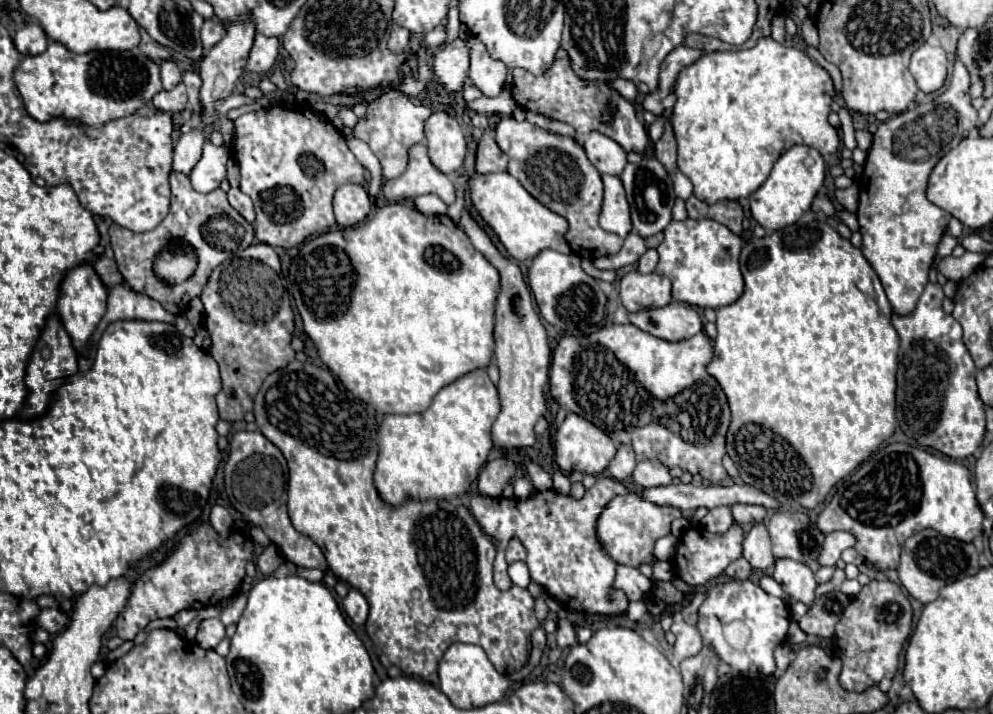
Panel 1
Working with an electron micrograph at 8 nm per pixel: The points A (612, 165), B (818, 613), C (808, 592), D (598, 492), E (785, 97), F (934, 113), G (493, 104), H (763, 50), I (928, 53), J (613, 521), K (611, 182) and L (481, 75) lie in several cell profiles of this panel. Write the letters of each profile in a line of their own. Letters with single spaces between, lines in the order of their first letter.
A
B
C
D
E H
F
G
I
J
K
L

